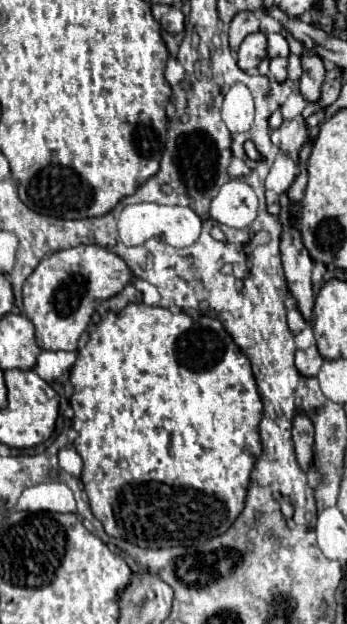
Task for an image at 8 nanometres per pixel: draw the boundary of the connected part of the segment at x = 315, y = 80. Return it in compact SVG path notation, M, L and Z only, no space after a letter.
M307 52L303 54L303 76L301 76L301 86L299 92L307 102L319 102L321 100L321 84L325 78L325 66L323 60L315 54L315 56L307 56Z

